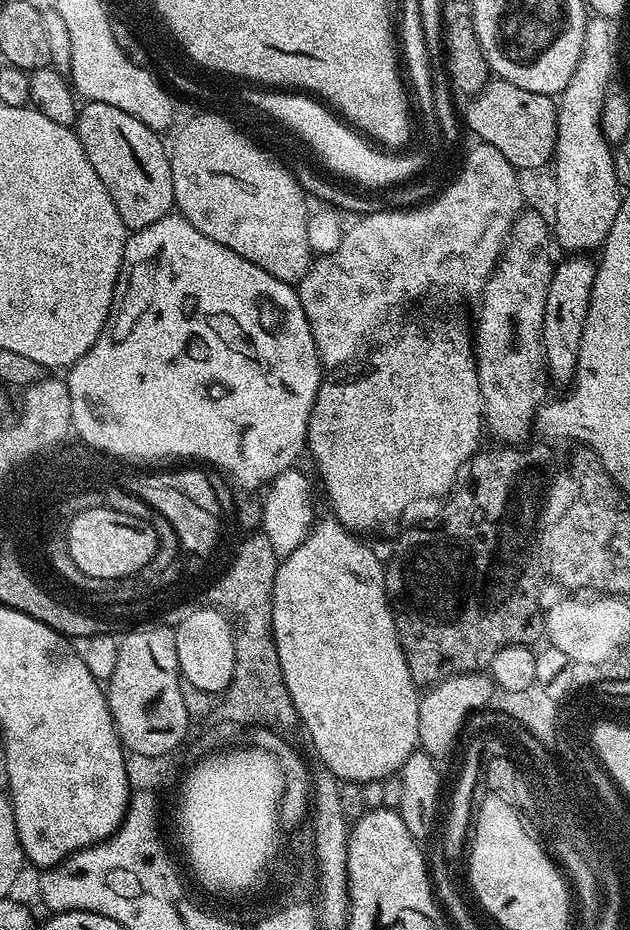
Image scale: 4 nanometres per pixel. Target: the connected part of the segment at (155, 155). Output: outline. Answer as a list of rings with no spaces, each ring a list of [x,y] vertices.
[[[90,100],[77,111],[74,131],[82,150],[86,150],[86,158],[90,158],[90,166],[94,166],[94,174],[102,178],[102,186],[106,186],[125,228],[145,228],[173,211],[170,156],[154,129],[126,114],[126,110],[118,110],[118,106]]]

